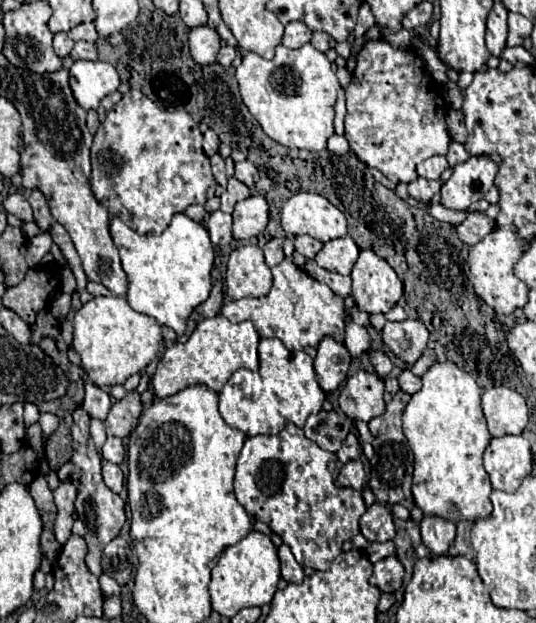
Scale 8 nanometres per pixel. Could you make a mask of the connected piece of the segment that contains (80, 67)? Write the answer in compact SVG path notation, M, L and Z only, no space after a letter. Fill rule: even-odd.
M76 60L70 68L70 88L84 110L96 110L100 100L120 86L118 72L108 62Z

